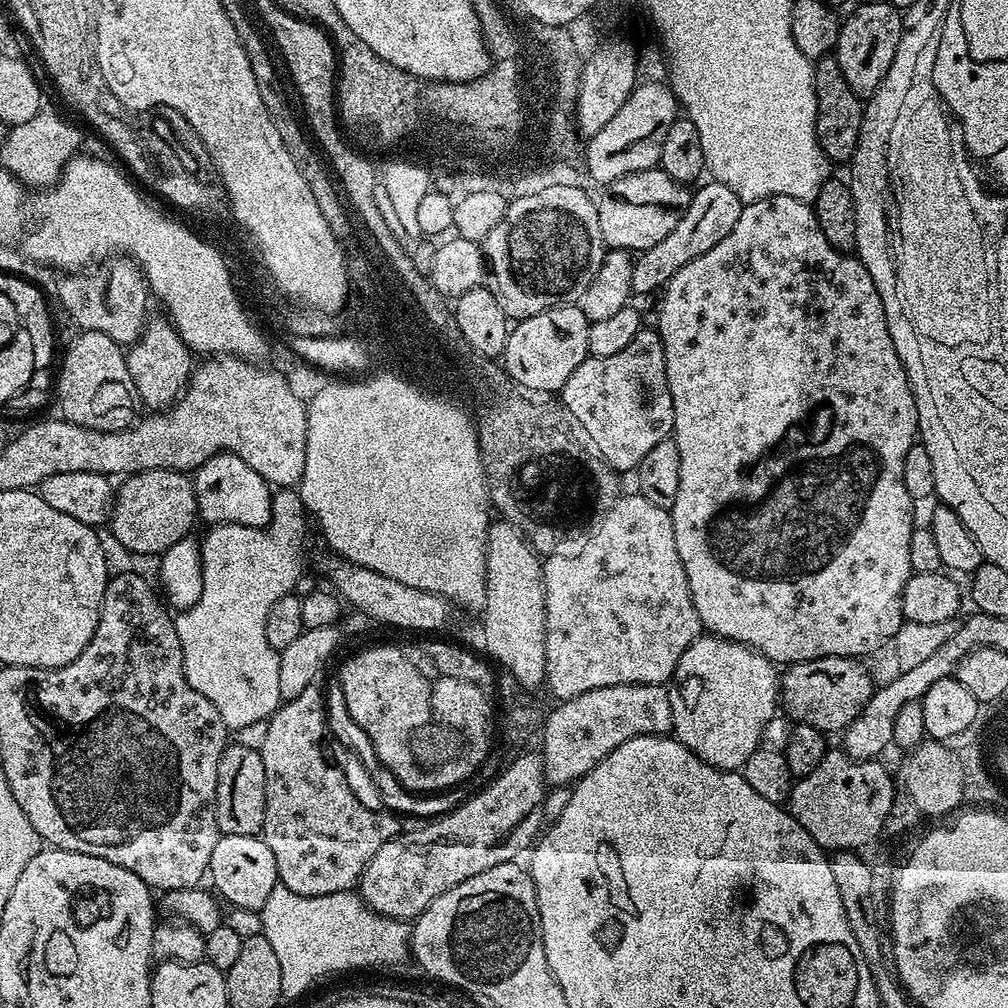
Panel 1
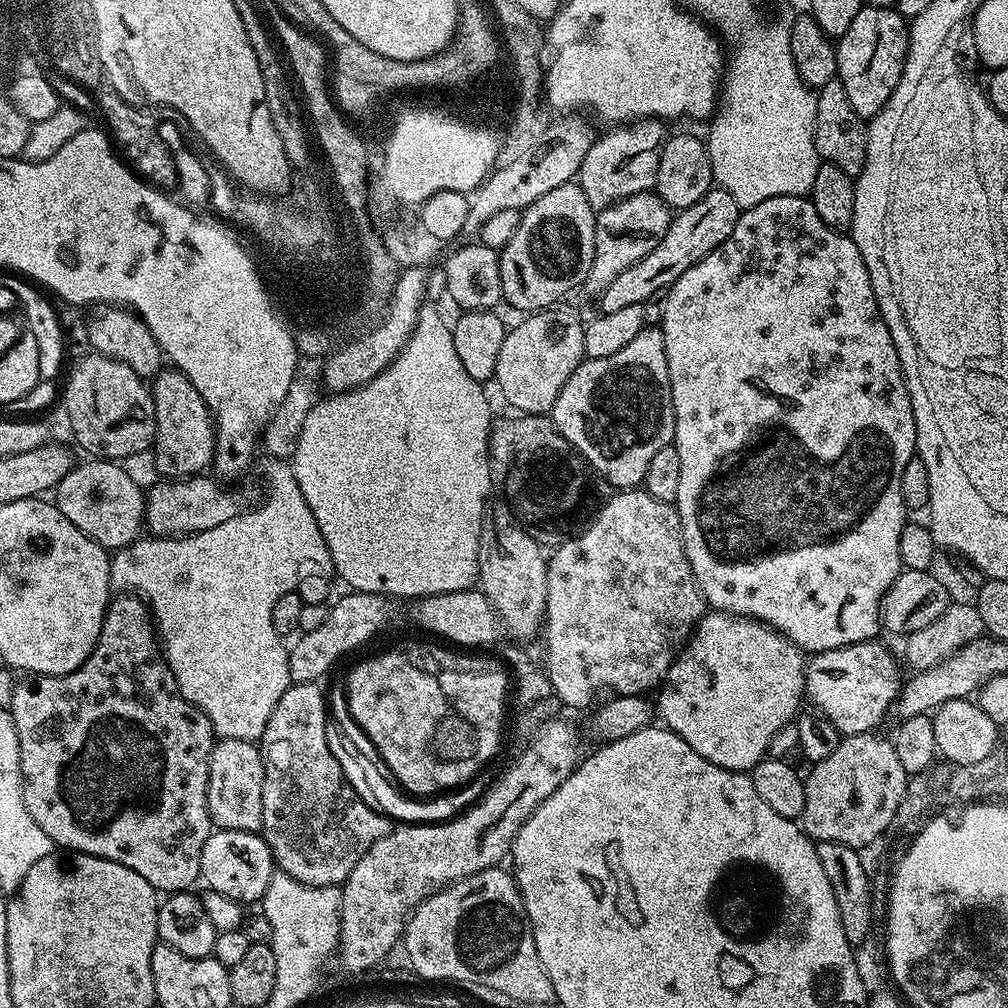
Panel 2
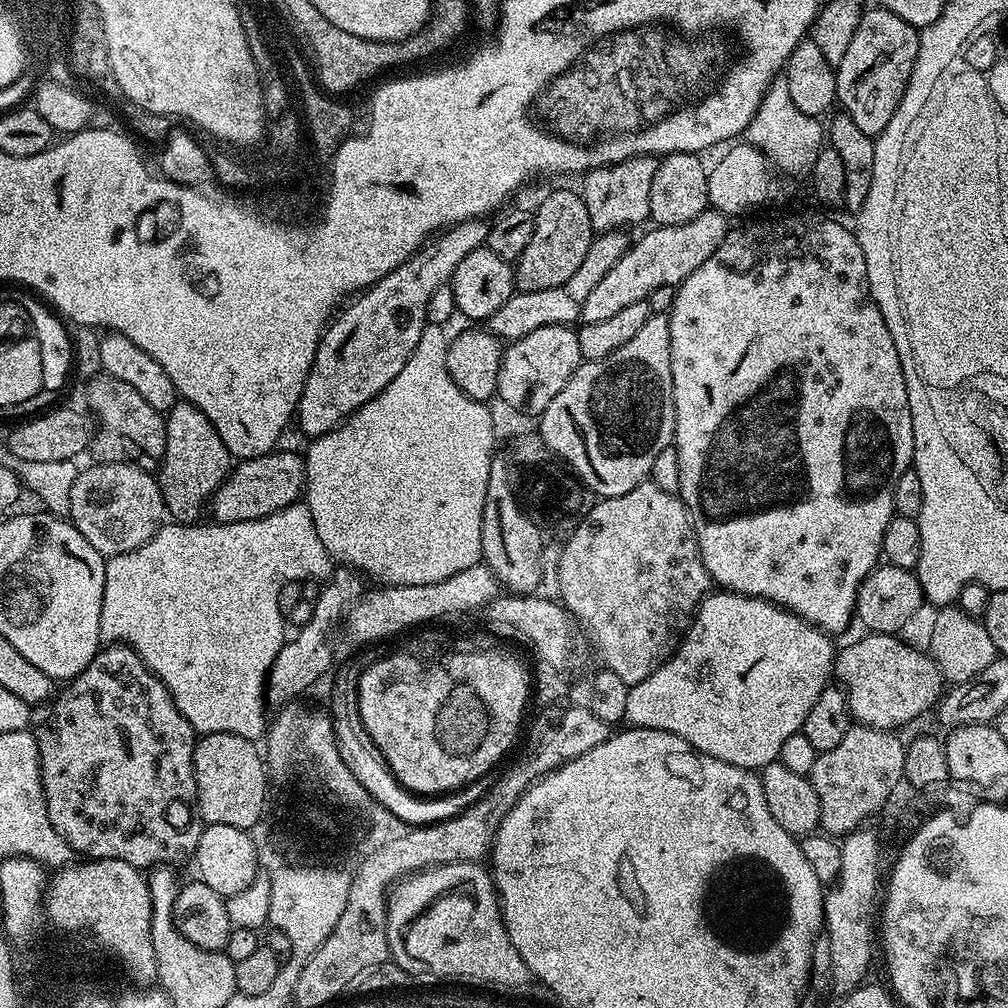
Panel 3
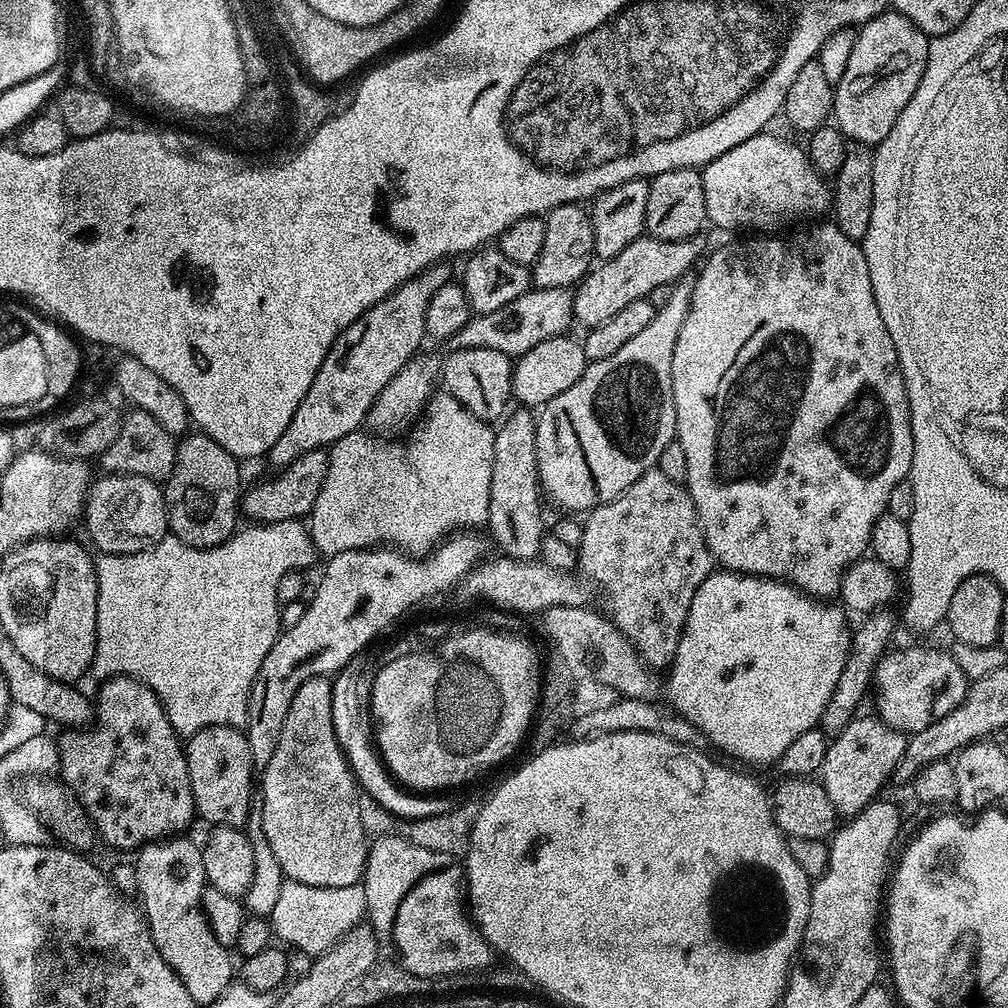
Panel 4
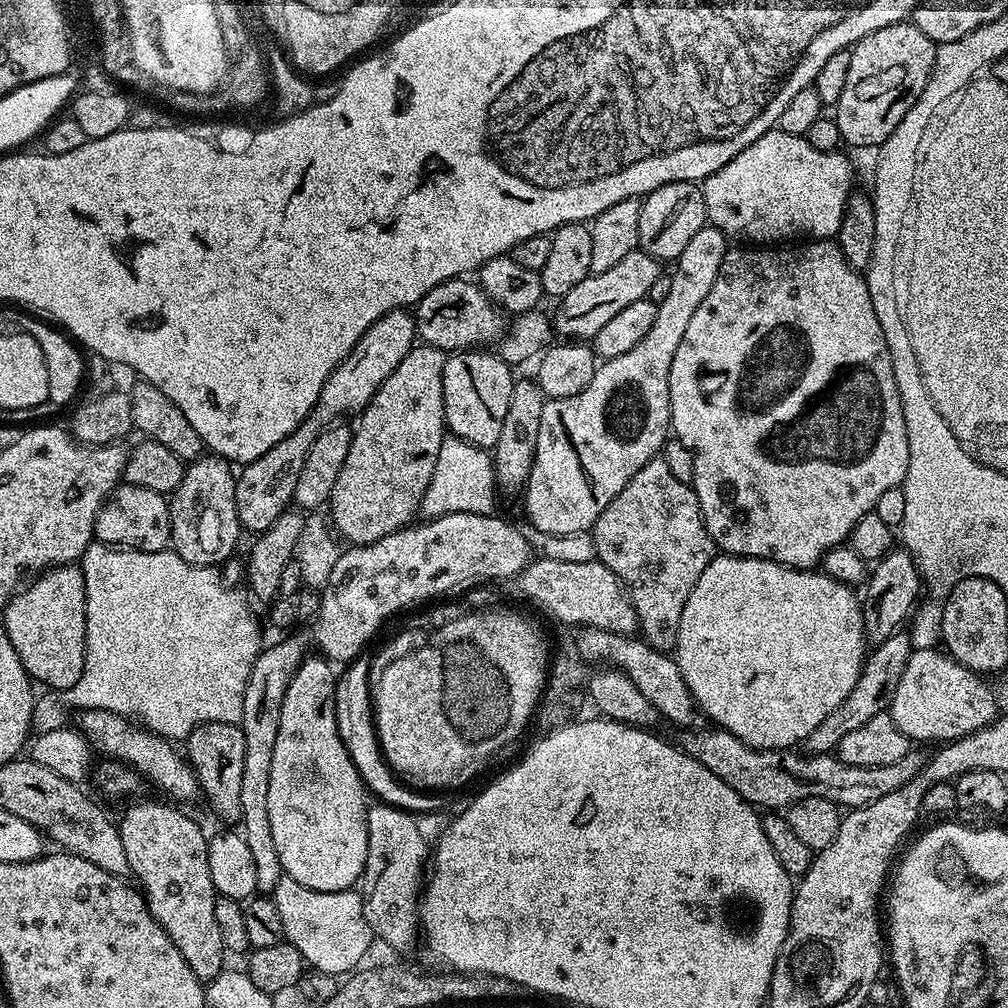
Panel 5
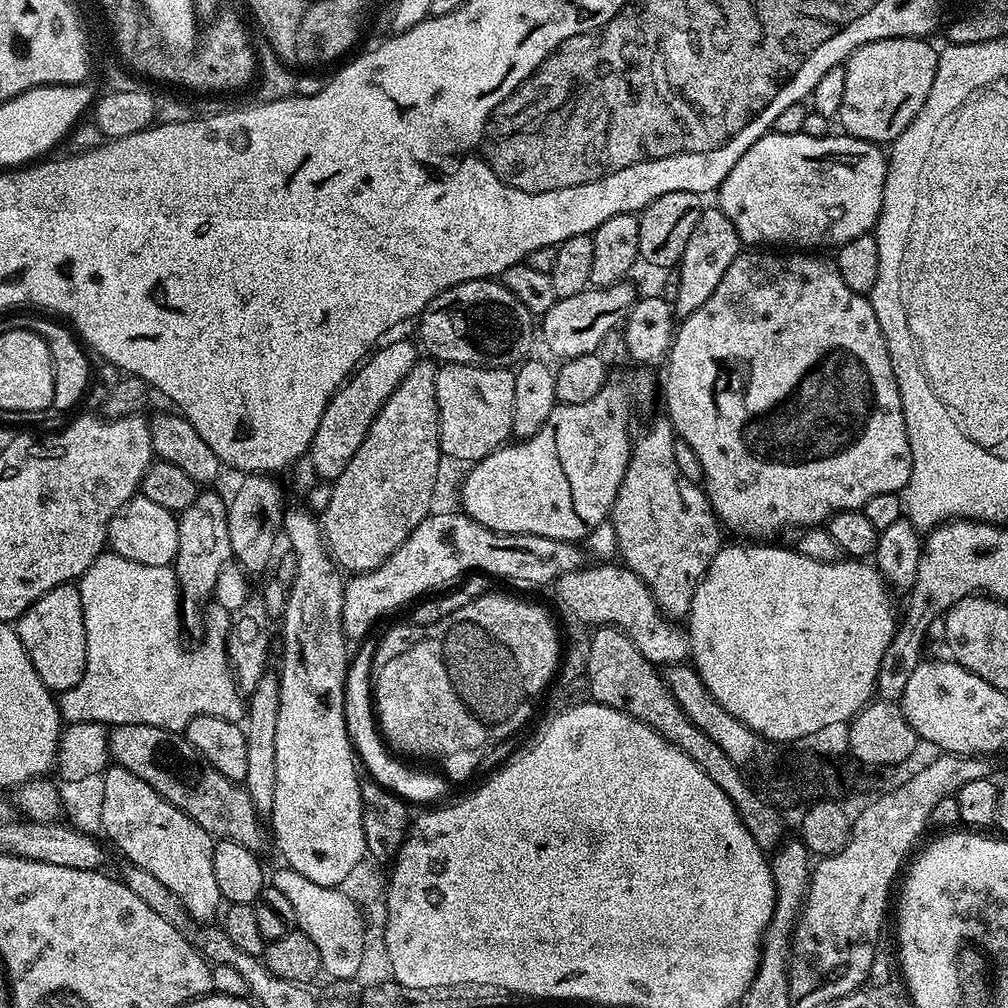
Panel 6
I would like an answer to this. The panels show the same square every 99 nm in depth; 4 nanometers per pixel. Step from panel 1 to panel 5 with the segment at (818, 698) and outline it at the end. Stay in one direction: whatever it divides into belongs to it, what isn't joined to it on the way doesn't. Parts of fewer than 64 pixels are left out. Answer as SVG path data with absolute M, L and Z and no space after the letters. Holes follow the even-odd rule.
M939 647L917 648L913 651L910 662L906 662L902 682L898 682L898 690L894 693L890 709L892 721L912 742L951 742L977 732L998 716L996 696L984 680L987 679L981 673L970 671Z

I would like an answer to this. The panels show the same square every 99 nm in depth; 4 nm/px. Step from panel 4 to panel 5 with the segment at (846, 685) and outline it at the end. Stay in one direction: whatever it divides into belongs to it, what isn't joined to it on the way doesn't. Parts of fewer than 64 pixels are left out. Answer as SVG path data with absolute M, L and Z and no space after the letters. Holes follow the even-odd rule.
M903 546L893 547L882 559L871 565L866 587L862 592L864 610L864 638L869 645L886 642L895 632L905 627L906 621L913 615L922 596L922 581L914 558ZM868 588L868 589L867 589ZM917 599L917 600L916 600ZM905 619L905 620L904 620Z

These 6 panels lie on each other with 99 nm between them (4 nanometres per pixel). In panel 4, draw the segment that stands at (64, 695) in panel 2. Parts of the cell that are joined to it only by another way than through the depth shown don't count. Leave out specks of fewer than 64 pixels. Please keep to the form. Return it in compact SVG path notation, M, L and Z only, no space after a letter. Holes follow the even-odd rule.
M109 676L101 684L104 685L101 686L100 693L98 693L97 696L94 696L94 723L91 726L85 726L79 730L61 731L61 736L58 736L58 747L60 750L60 767L58 769L59 779L68 785L68 789L76 796L77 802L83 806L85 814L87 814L88 819L91 820L93 828L96 829L97 837L99 837L103 843L105 840L112 848L132 848L131 850L139 850L143 848L145 844L154 843L155 840L166 840L187 833L186 830L191 826L192 820L195 821L197 819L196 803L194 802L194 794L192 793L192 787L190 786L190 774L188 773L188 757L186 755L185 745L182 743L181 737L174 730L174 726L170 722L170 718L166 714L162 702L154 694L154 690L150 690L141 680L135 680L133 676Z

